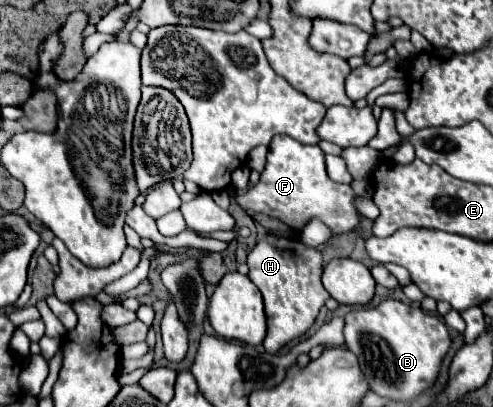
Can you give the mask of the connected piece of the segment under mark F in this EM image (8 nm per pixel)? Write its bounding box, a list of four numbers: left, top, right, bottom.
[229,135,359,235]

